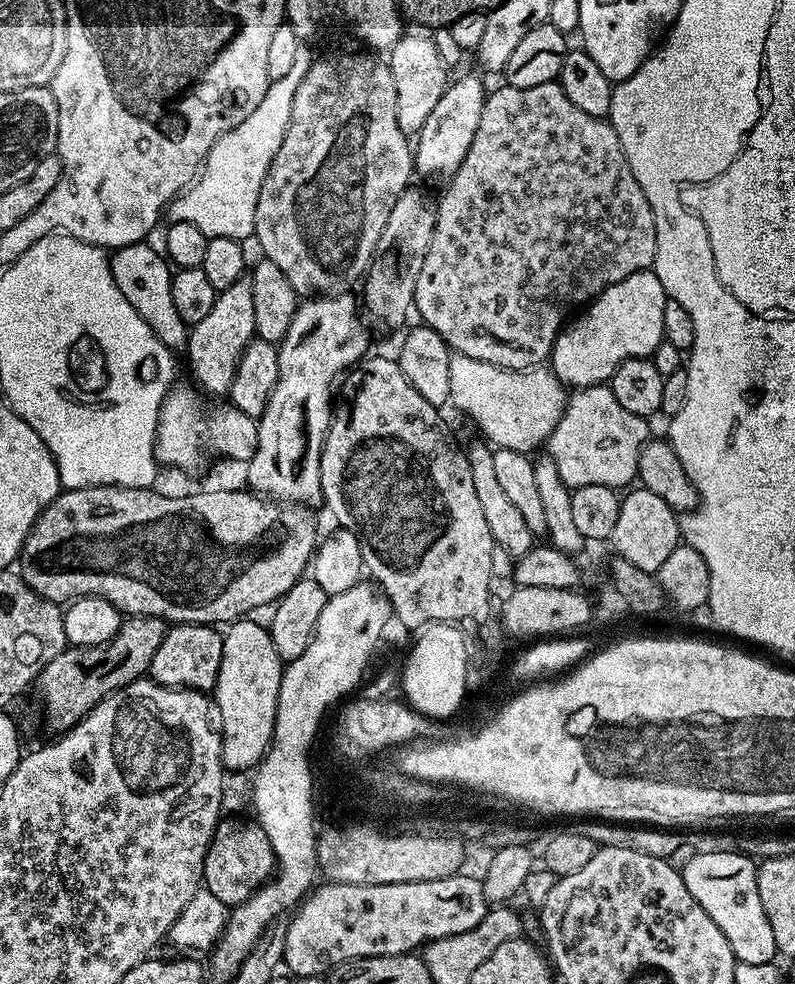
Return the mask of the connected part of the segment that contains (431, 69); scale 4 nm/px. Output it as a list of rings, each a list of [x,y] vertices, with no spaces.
[[[401,35],[400,41],[390,50],[387,62],[394,74],[398,126],[405,134],[419,134],[422,126],[426,126],[426,118],[430,118],[434,106],[438,106],[438,98],[442,98],[449,86],[450,69],[439,57],[438,46],[432,41],[431,35],[408,35]]]

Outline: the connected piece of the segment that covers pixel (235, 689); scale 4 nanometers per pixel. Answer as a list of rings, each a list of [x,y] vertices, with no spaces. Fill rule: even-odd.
[[[252,618],[232,621],[223,637],[222,666],[218,666],[214,708],[218,713],[224,767],[236,772],[243,768],[252,770],[264,759],[272,743],[284,664],[278,650],[274,650],[267,627],[263,623],[255,624]]]

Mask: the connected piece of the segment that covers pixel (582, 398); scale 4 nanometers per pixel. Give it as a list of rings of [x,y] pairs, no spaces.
[[[595,384],[569,395],[561,421],[547,438],[546,452],[570,489],[606,486],[624,490],[637,479],[638,458],[650,439],[648,424],[645,417],[625,410],[614,398],[611,387]]]

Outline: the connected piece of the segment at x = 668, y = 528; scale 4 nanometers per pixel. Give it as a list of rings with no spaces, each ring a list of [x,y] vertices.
[[[642,486],[633,487],[623,493],[618,510],[618,522],[614,522],[614,530],[610,537],[610,544],[616,547],[615,555],[619,559],[634,562],[638,570],[654,574],[681,543],[678,513],[666,502],[662,502],[658,494],[650,494],[650,490]]]

